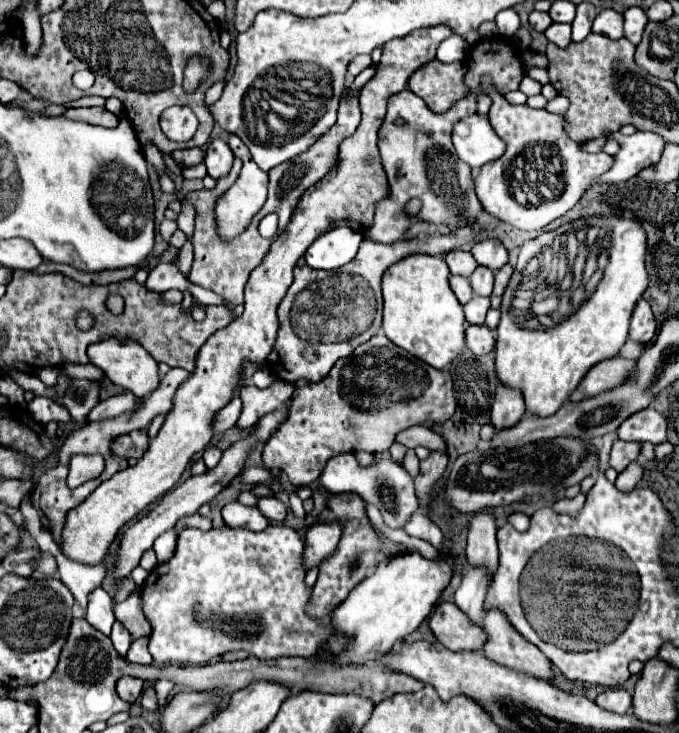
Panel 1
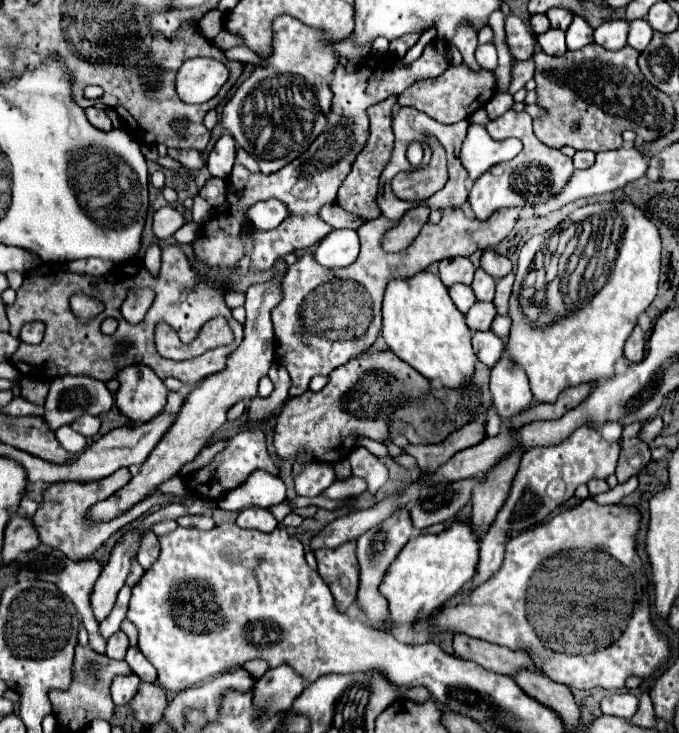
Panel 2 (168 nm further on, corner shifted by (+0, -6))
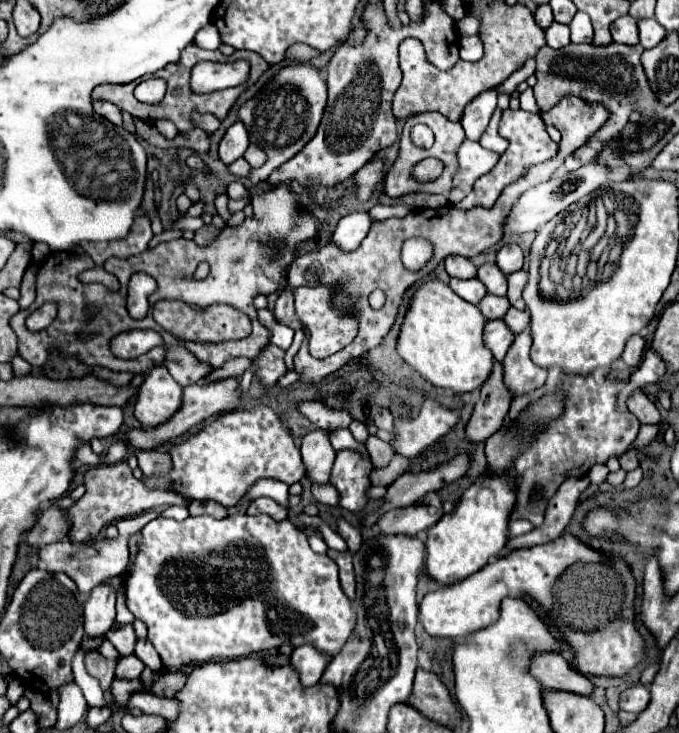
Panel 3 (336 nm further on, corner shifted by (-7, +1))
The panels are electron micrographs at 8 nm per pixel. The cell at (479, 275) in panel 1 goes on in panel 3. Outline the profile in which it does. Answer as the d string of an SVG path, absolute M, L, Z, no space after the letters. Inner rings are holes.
M490 263L482 265L478 269L478 279L486 285L488 293L500 295L500 297L506 295L506 275L498 269L498 265L490 265Z

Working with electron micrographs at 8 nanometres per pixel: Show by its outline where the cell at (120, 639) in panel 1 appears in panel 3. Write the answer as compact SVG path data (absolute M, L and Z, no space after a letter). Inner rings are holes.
M114 625L108 633L106 639L116 647L116 651L120 653L120 657L128 657L134 653L134 645L136 645L136 635L132 625Z

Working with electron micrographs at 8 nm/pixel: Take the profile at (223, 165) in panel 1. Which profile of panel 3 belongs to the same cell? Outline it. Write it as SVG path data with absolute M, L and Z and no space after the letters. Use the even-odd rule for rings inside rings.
M236 121L226 135L220 141L220 159L224 165L232 165L236 159L240 159L244 155L244 151L248 149L248 131L246 127Z

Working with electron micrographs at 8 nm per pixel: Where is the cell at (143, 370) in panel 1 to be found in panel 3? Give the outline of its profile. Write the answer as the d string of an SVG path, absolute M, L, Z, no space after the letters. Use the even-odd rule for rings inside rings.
M164 365L152 367L144 377L134 405L134 415L142 427L156 427L180 407L182 387L176 385Z

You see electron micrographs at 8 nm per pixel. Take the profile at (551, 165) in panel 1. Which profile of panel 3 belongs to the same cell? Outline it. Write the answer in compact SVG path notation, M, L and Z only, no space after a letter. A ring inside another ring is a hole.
M506 109L506 111L502 113L502 119L500 119L500 135L510 141L508 149L502 153L502 157L500 157L500 161L496 163L496 167L494 167L490 173L482 175L482 177L474 183L470 195L466 195L466 197L458 203L458 207L462 207L462 209L464 209L464 207L476 207L476 205L486 207L486 209L492 207L492 205L496 203L496 199L500 197L500 193L502 193L504 187L508 187L510 183L514 183L514 181L518 181L520 177L524 177L532 165L544 163L544 161L548 161L548 159L554 159L554 157L558 155L558 151L560 151L560 147L558 147L558 145L550 139L550 135L546 133L546 125L544 125L542 117L540 117L538 113L528 113L528 111L524 111L524 109L518 109L518 111Z

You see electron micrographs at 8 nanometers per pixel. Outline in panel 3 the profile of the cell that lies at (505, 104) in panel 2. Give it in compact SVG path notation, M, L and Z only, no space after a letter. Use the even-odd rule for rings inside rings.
M498 107L498 109L494 111L492 119L490 119L488 129L486 129L484 135L480 137L480 143L482 143L486 149L492 149L492 151L496 151L496 153L504 153L506 147L508 147L508 141L498 135L498 121L500 121L500 117L502 117L502 109Z

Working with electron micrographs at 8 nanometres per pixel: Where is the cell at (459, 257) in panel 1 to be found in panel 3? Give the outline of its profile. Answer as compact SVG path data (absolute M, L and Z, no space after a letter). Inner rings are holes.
M450 255L446 259L446 271L450 277L458 277L458 279L472 279L476 277L476 271L478 267L466 259L466 257L460 257L460 255Z

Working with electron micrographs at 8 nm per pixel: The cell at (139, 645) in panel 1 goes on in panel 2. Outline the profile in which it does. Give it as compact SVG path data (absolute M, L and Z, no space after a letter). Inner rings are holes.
M129 648L125 662L129 664L129 668L143 680L143 682L155 682L157 680L157 670L155 666L141 654L139 648Z

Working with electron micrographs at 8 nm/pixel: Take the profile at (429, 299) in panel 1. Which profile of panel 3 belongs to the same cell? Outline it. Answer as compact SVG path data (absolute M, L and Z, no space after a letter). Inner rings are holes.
M432 279L422 283L410 299L398 335L398 355L436 387L468 393L480 387L492 369L492 353L482 343L484 315L472 303L460 299L448 283Z

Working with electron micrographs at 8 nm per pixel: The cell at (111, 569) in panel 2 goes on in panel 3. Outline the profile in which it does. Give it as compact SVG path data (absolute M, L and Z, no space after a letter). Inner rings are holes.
M100 583L92 589L84 605L84 629L88 637L98 637L114 625L116 591L110 583Z

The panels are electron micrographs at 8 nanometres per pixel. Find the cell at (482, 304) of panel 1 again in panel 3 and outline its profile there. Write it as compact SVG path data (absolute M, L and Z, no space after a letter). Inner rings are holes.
M486 295L478 305L478 309L482 311L482 315L486 319L502 319L506 315L508 307L510 307L508 299L506 297L498 297L498 295Z

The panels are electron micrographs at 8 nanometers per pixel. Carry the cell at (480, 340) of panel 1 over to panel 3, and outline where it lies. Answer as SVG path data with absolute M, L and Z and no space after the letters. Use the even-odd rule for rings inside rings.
M488 321L484 327L484 345L492 351L496 361L502 361L508 347L514 341L514 333L506 327L504 321Z

